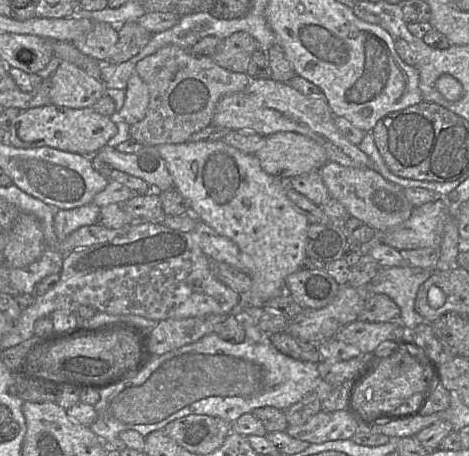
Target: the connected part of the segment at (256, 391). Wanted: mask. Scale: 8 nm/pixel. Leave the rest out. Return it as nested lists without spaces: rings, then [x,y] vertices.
[[[211,333],[195,343],[148,358],[124,380],[100,390],[100,399],[93,406],[97,417],[90,429],[101,440],[117,438],[126,430],[135,430],[145,438],[187,415],[218,417],[232,424],[241,415],[251,413],[256,408],[269,406],[285,411],[308,393],[316,393],[322,400],[333,390],[334,387],[320,377],[317,363],[295,360],[282,354],[267,341],[267,336],[264,342],[259,343],[247,337],[241,343],[230,343]]]

